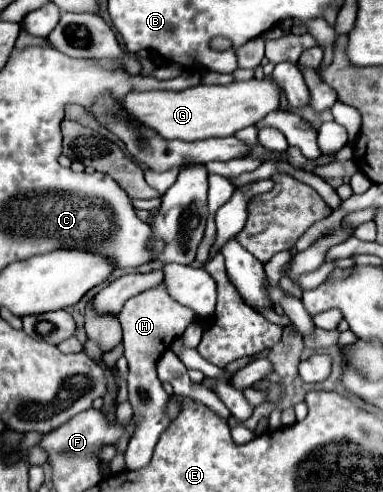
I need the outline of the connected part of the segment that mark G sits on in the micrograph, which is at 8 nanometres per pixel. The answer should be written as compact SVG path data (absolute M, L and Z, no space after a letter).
M249 79L233 81L227 85L195 85L185 91L131 91L123 99L127 113L155 129L161 137L181 139L181 141L199 141L209 137L229 137L243 127L257 125L267 113L279 109L279 97L283 89L271 79Z

